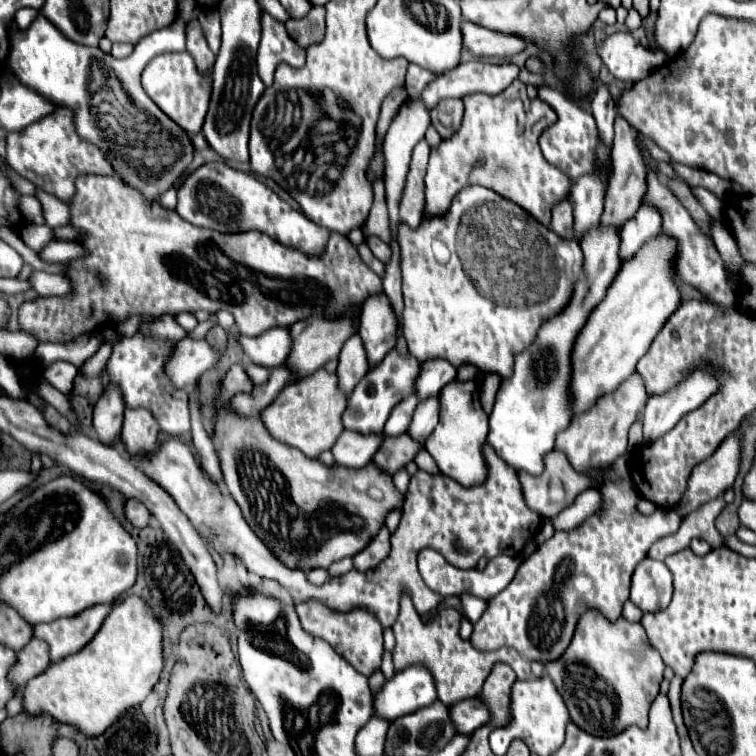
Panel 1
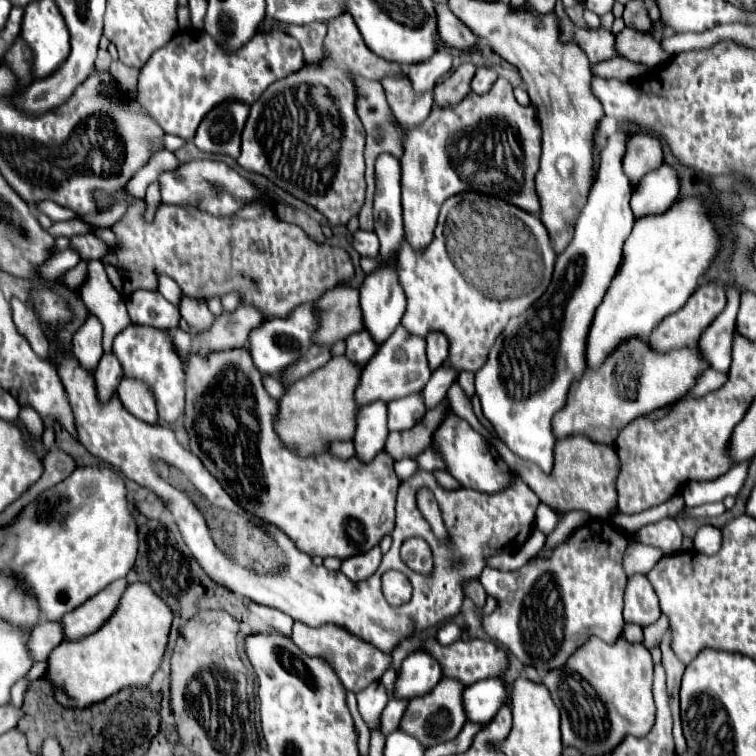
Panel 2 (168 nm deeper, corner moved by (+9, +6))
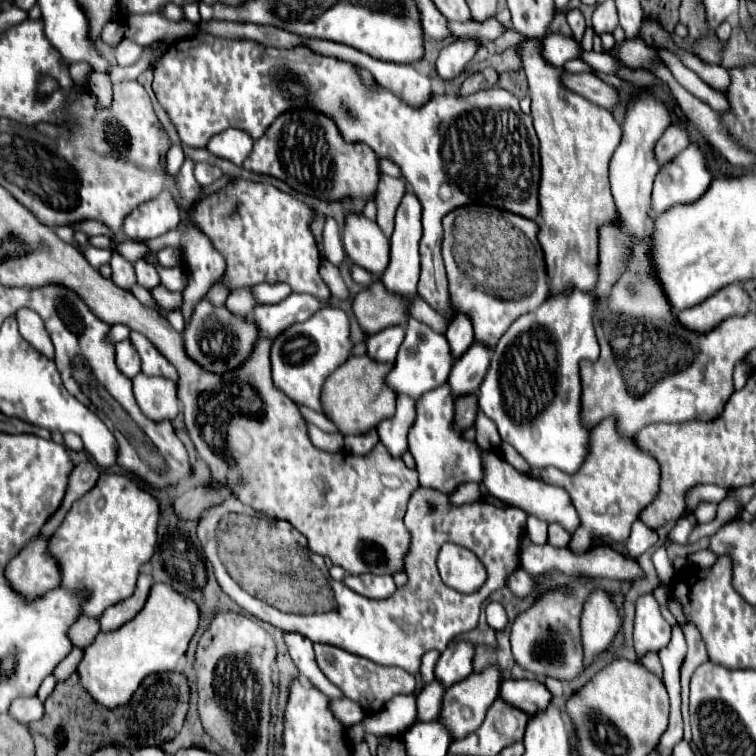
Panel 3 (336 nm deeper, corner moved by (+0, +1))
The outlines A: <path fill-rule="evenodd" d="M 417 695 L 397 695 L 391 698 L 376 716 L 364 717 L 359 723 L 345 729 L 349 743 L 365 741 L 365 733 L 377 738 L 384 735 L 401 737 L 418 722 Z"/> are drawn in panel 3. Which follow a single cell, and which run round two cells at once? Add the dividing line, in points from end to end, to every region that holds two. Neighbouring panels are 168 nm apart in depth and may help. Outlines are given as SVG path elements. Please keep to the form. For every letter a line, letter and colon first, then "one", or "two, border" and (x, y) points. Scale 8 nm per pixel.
A: one

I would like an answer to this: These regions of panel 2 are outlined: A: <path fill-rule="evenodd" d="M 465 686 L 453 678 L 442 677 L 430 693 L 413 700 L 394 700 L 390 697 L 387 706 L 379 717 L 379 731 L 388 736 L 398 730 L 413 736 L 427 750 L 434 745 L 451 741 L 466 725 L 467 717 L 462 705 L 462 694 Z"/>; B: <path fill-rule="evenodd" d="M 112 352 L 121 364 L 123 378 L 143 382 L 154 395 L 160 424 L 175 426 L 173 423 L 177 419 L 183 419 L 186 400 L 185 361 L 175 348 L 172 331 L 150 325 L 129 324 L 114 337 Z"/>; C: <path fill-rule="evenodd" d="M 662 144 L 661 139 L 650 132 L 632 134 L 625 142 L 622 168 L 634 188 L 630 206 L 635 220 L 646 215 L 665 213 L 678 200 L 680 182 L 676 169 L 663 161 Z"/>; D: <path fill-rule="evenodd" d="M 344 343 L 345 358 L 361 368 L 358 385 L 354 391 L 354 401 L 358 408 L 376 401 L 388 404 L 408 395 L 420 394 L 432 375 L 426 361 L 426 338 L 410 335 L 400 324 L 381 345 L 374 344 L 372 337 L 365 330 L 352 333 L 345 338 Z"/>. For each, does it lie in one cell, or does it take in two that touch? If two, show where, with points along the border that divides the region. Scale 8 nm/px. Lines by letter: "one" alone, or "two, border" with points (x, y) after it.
A: two, border (408, 700), (397, 724), (398, 729)
B: one
C: two, border (664, 162), (651, 170), (634, 188)
D: two, border (378, 345), (376, 351), (362, 368)

